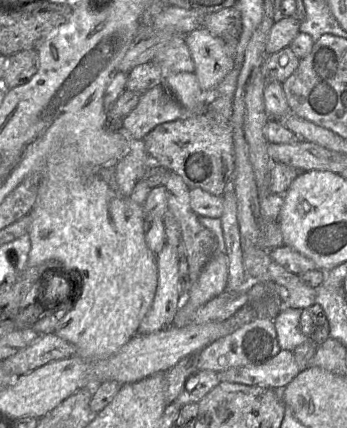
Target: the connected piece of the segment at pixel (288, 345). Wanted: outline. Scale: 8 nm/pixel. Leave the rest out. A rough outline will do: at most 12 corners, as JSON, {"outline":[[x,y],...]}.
{"outline":[[283,304],[274,320],[283,350],[309,338],[300,330],[301,310]]}

